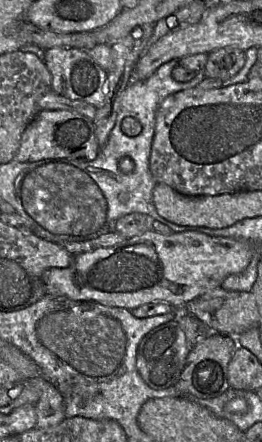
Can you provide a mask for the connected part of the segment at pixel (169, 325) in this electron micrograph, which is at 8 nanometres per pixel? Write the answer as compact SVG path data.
M177 319L161 324L140 341L136 355L137 370L144 382L153 389L162 390L174 386L184 369L191 348Z

